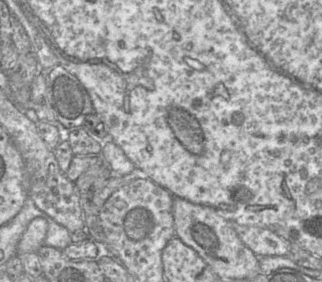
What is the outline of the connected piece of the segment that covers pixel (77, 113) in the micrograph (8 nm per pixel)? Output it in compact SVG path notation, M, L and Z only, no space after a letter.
M61 64L44 72L46 73L48 96L56 115L55 123L63 131L83 127L86 117L94 111L92 100L84 86L75 75L66 70Z

